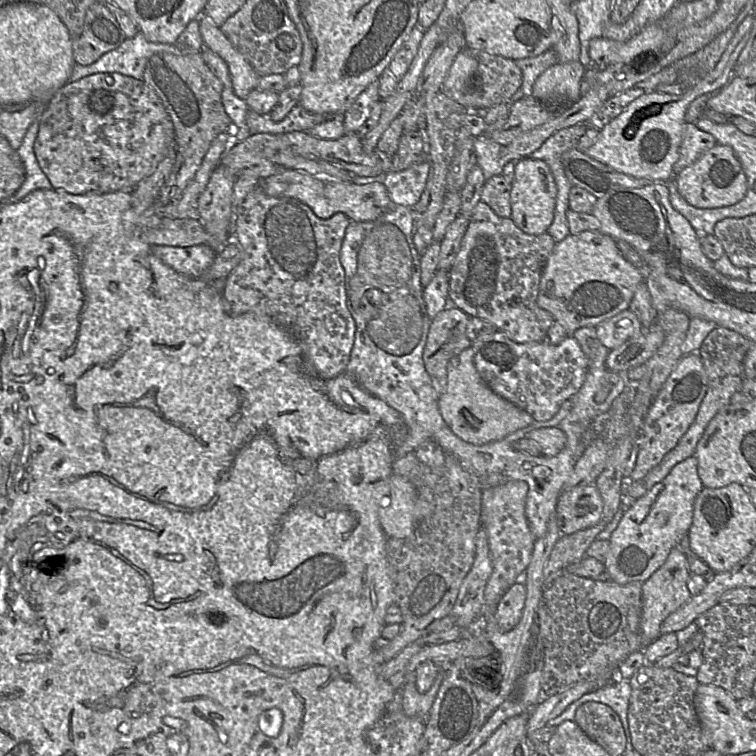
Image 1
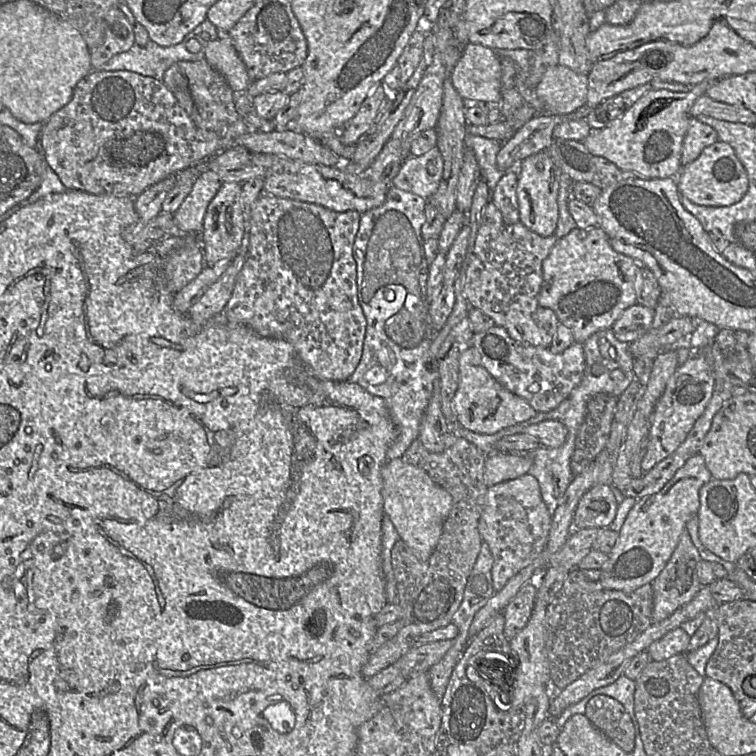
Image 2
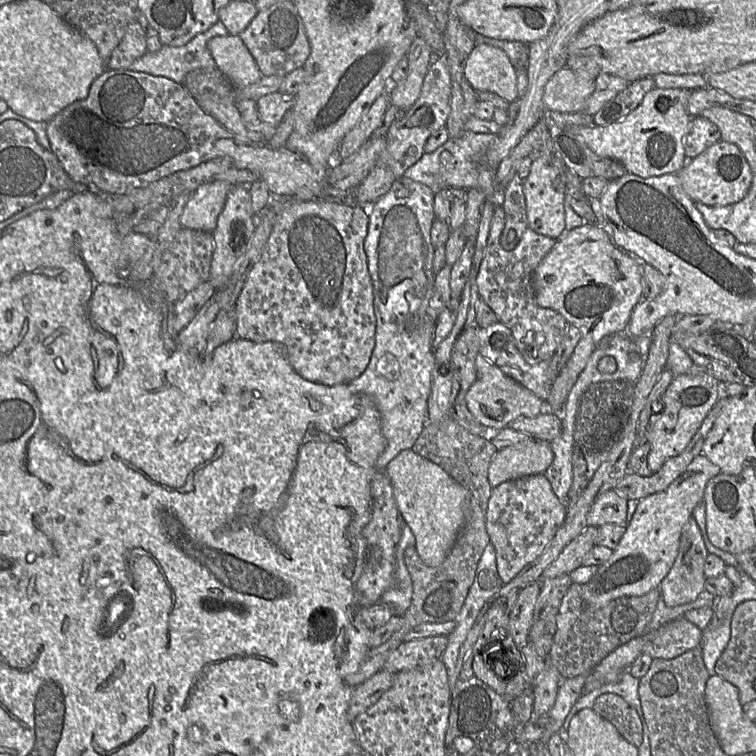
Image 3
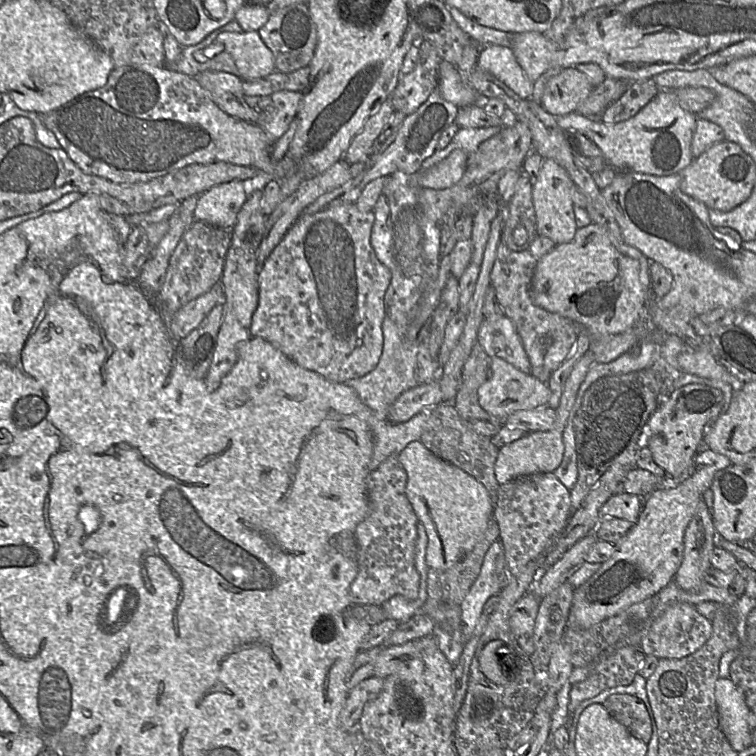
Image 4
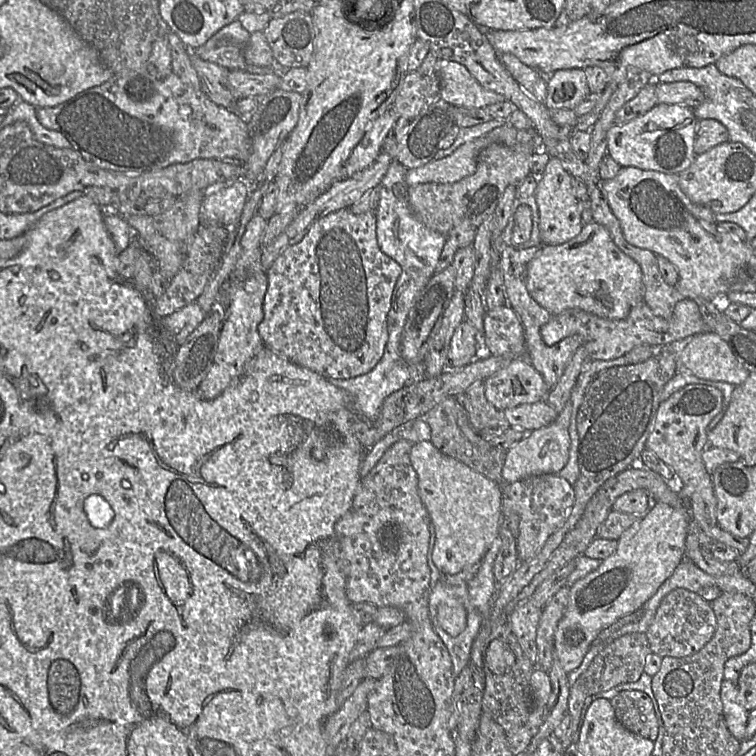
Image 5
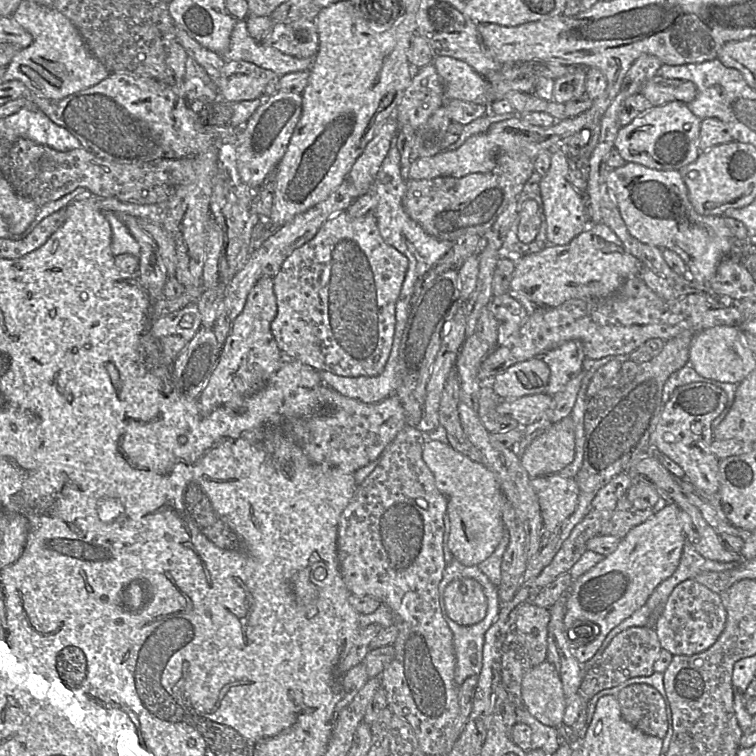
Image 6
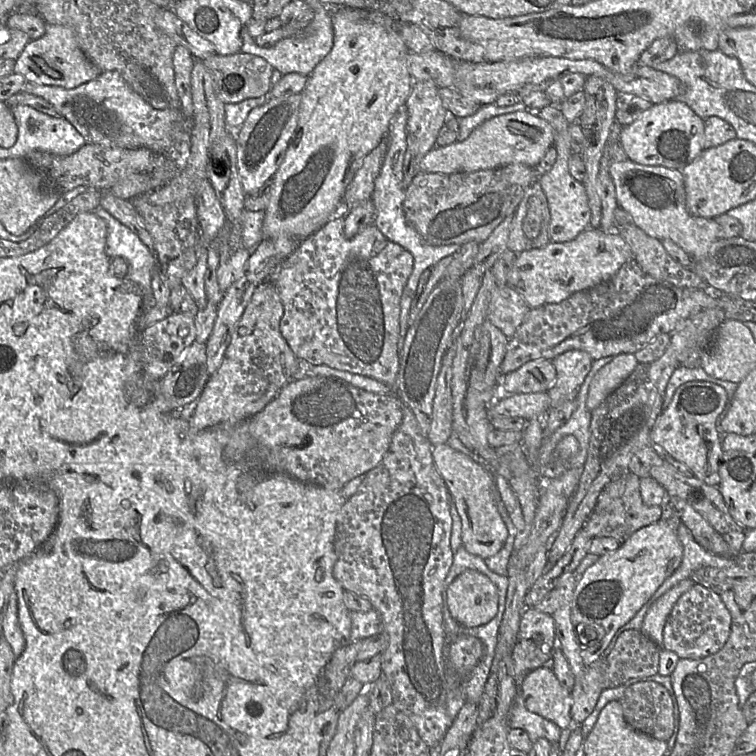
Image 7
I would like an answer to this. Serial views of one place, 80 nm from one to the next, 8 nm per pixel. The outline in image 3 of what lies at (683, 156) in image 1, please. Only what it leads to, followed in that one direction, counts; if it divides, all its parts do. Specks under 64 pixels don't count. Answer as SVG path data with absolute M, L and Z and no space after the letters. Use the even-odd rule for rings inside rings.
M702 116L690 120L689 131L684 138L686 158L691 160L713 144L721 141L721 133L716 125Z

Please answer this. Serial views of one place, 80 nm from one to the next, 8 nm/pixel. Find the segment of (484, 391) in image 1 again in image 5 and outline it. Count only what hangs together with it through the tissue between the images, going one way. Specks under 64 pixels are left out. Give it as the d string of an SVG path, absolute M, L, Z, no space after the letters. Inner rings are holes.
M527 356L510 359L503 368L484 380L484 386L486 399L502 411L546 400L549 391L543 377Z

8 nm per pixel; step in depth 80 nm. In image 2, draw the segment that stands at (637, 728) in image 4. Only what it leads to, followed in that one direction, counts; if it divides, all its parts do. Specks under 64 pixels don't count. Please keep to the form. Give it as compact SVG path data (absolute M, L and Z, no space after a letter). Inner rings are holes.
M606 695L589 700L584 715L606 737L630 754L635 747L635 727L623 705Z

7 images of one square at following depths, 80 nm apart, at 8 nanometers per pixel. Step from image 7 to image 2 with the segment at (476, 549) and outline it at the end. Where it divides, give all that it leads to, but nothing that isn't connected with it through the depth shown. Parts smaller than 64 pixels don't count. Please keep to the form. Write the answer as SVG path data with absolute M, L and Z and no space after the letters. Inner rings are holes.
M402 458L387 461L381 469L381 476L384 514L413 554L427 561L441 536L443 524L452 507L452 496L436 484L426 471L404 462Z

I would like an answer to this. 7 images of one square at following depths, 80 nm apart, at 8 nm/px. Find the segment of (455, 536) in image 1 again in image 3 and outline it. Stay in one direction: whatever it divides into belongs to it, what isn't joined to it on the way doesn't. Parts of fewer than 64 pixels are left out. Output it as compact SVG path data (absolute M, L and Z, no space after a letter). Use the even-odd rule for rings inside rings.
M446 417L439 422L427 423L411 449L440 466L452 479L468 490L466 522L445 560L438 567L426 565L414 546L405 549L403 560L410 574L413 589L411 604L401 616L402 623L399 629L380 646L371 647L359 669L345 678L345 683L353 689L381 671L389 655L404 642L404 636L416 626L454 621L474 581L483 551L490 543L485 520L493 489L488 480L488 470L497 452L492 441L472 434L453 417Z

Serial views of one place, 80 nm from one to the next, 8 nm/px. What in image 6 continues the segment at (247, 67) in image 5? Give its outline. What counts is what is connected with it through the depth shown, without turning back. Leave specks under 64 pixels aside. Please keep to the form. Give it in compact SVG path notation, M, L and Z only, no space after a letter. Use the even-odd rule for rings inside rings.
M239 21L231 33L227 50L220 54L225 62L247 61L282 76L290 72L309 71L313 57L296 58L287 55L271 45L257 42L247 31L247 23Z

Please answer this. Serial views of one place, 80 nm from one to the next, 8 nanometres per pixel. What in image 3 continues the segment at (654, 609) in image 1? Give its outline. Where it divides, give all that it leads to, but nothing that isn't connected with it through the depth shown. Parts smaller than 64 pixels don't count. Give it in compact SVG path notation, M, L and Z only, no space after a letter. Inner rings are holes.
M691 516L683 527L675 562L658 588L668 607L693 602L705 590L707 555L701 530Z

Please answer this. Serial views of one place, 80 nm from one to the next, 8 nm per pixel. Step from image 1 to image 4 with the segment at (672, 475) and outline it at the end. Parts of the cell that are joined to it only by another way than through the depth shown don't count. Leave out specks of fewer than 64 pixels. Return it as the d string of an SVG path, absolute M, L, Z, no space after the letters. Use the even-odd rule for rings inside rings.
M702 446L695 456L693 473L688 478L681 480L674 487L658 488L647 496L643 500L643 507L637 521L616 545L613 556L601 564L599 570L584 584L574 589L569 612L569 624L584 629L590 628L633 604L654 597L672 581L683 558L684 532L689 519L705 491L710 489L716 472L730 464L731 462L726 456Z

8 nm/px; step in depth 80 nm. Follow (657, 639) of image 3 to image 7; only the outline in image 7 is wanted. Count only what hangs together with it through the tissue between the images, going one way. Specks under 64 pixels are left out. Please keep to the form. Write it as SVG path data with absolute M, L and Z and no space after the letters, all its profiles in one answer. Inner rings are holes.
M695 583L673 606L663 629L663 650L676 653L679 658L700 659L717 653L726 643L731 632L731 615L717 592Z

